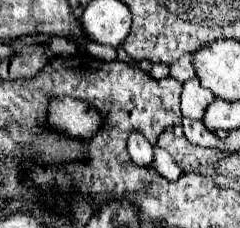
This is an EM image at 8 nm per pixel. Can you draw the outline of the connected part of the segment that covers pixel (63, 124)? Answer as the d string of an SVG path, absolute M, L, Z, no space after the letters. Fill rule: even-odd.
M52 98L48 122L52 128L74 138L90 138L100 128L96 110L74 98Z

